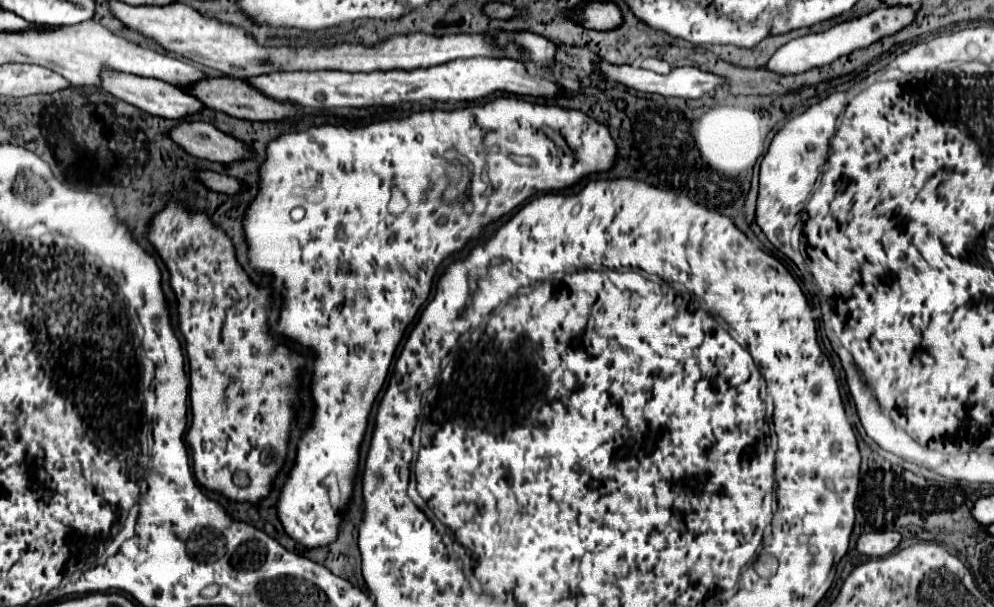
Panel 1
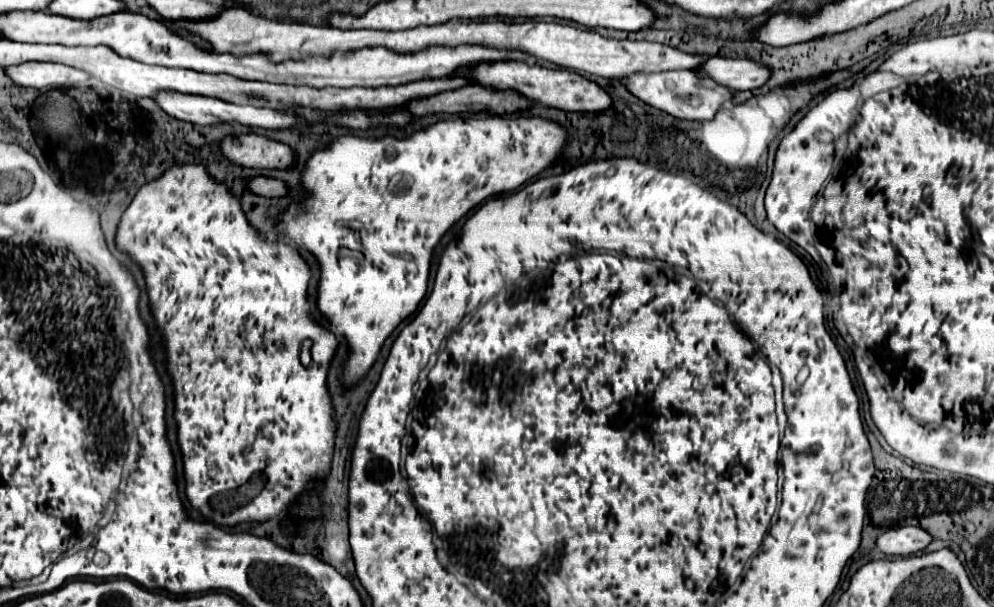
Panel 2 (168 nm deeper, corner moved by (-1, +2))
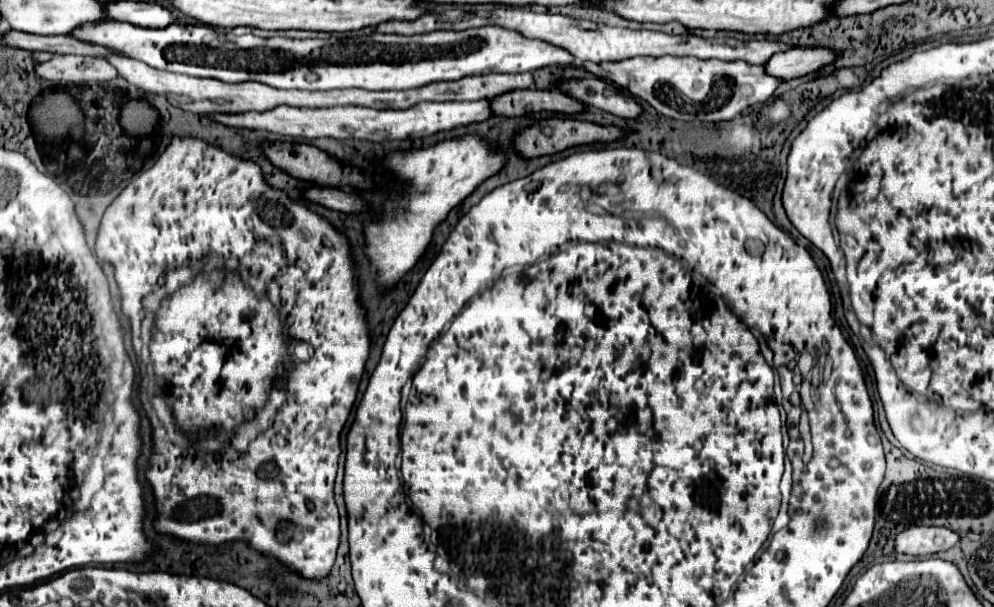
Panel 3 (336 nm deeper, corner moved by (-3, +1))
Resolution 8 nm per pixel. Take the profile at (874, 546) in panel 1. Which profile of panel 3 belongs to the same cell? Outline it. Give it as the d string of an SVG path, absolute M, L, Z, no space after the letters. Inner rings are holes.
M913 526L903 530L895 538L895 552L929 556L943 550L949 550L959 544L959 538L953 530L941 526Z

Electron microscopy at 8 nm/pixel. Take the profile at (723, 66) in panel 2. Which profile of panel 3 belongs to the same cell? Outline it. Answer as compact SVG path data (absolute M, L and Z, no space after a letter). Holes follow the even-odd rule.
M793 48L793 50L777 52L775 56L771 56L767 64L763 64L763 68L765 68L765 74L777 80L791 80L791 78L805 76L809 72L815 72L827 62L833 62L833 58L835 58L835 52L831 50Z

